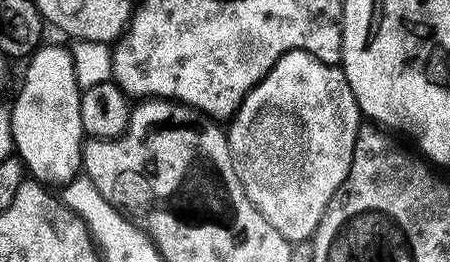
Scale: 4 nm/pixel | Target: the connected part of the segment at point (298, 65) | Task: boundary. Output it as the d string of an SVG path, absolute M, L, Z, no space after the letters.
M299 49L284 54L266 76L247 91L229 122L230 150L248 199L286 241L297 243L313 238L332 195L348 175L359 124L360 110L346 74L338 65L326 65Z

